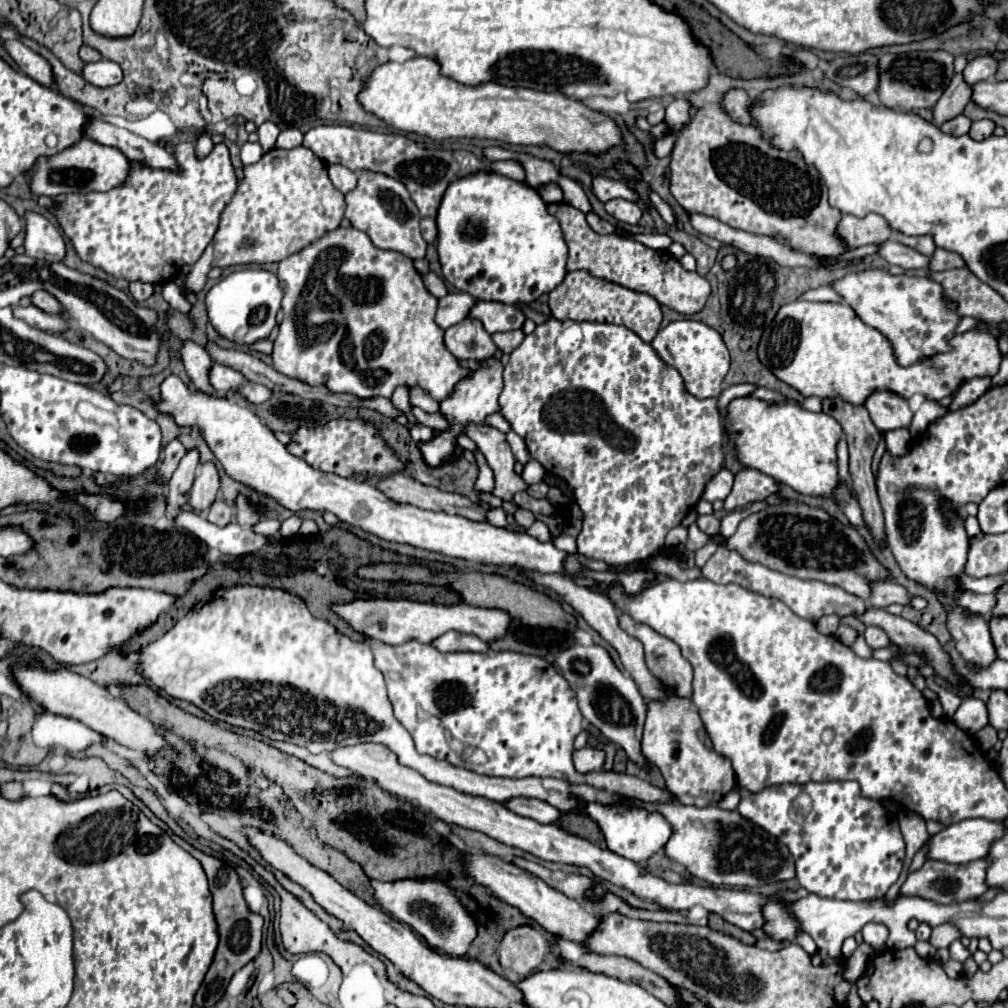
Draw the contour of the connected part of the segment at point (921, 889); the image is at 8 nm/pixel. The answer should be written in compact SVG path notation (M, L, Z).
M927 860L917 872L911 872L907 876L897 896L917 896L923 900L931 900L935 904L953 904L953 902L973 900L987 890L985 868L987 868L985 860L975 860L969 864L945 864L945 862Z

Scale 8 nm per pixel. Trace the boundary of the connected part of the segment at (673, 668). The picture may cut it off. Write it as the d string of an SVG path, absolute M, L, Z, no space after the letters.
M621 612L619 624L625 628L625 632L629 632L629 636L635 636L645 646L645 662L651 674L663 680L663 684L677 686L677 692L681 692L681 696L691 696L693 668L683 658L681 648L649 626L635 622L629 614Z

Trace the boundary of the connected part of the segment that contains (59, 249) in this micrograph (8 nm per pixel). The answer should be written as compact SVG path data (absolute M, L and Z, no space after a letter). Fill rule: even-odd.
M27 212L25 218L25 254L47 260L47 262L61 262L65 258L65 240L57 226L53 226L45 216Z

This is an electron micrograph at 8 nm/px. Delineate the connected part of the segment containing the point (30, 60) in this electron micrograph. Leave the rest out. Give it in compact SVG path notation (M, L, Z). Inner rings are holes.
M1 38L1 46L17 62L17 66L21 68L21 72L25 72L27 76L31 76L39 84L51 86L55 90L55 82L53 82L53 74L51 74L49 62L41 54L33 52L31 48L27 48L19 38Z

